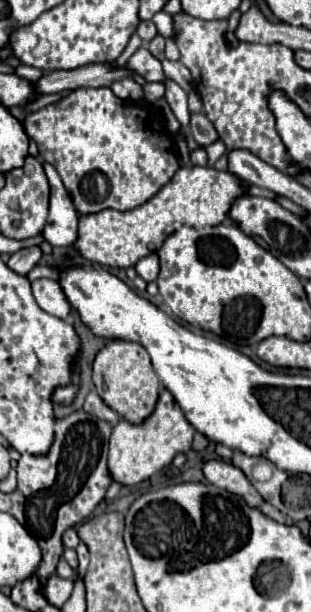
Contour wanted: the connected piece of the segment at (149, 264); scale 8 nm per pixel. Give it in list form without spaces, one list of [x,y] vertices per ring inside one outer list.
[[[149,254],[149,256],[141,258],[135,264],[135,270],[145,282],[153,282],[157,278],[157,274],[159,274],[159,258],[157,258],[157,254]]]

